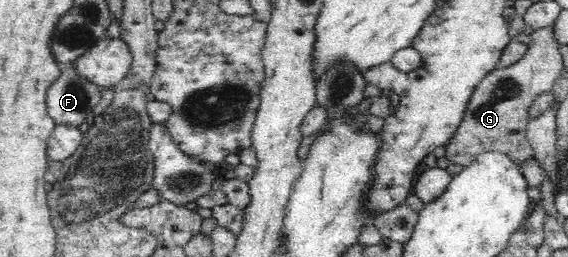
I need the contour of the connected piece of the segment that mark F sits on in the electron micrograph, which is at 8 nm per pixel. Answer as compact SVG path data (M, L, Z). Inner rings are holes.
M74 63L70 68L62 68L60 71L48 88L48 114L54 124L78 126L90 122L93 109L100 102L102 89L82 77Z

